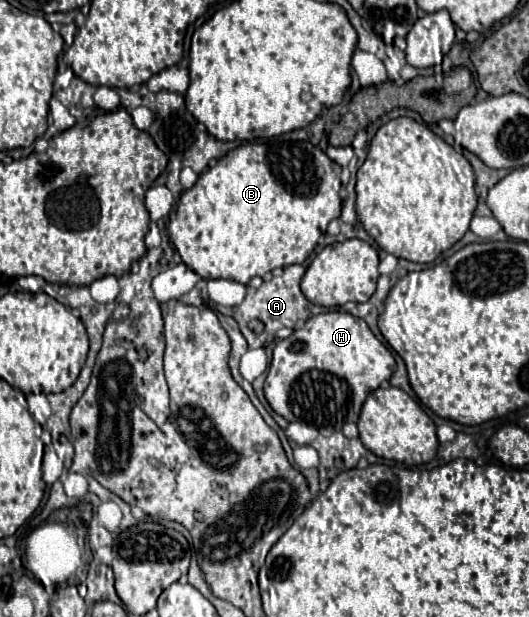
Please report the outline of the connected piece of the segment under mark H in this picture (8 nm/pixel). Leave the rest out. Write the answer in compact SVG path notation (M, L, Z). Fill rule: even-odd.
M326 311L310 317L300 329L294 329L294 333L288 339L276 343L272 365L264 383L264 393L270 407L286 421L306 423L310 427L316 427L322 435L330 437L332 433L340 431L344 423L358 421L366 397L374 389L378 389L382 381L390 379L394 369L396 361L392 353L374 337L366 321L346 311Z

